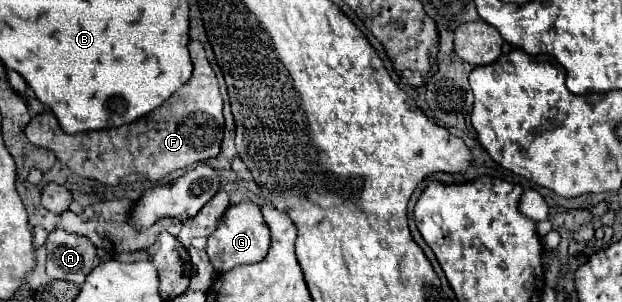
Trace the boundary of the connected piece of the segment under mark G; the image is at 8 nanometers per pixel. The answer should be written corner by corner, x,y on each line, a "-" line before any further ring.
247,200
247,202
239,202
235,206
229,206
219,228
209,236
207,254
209,254
211,264
219,272
227,272
239,264
261,262
269,252
269,244
271,244
271,236
269,236
267,222
263,220
261,208
255,202

